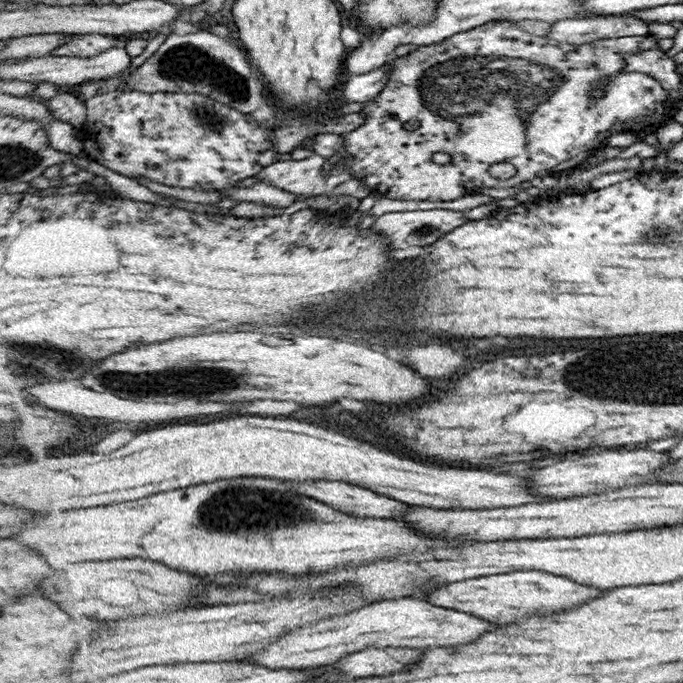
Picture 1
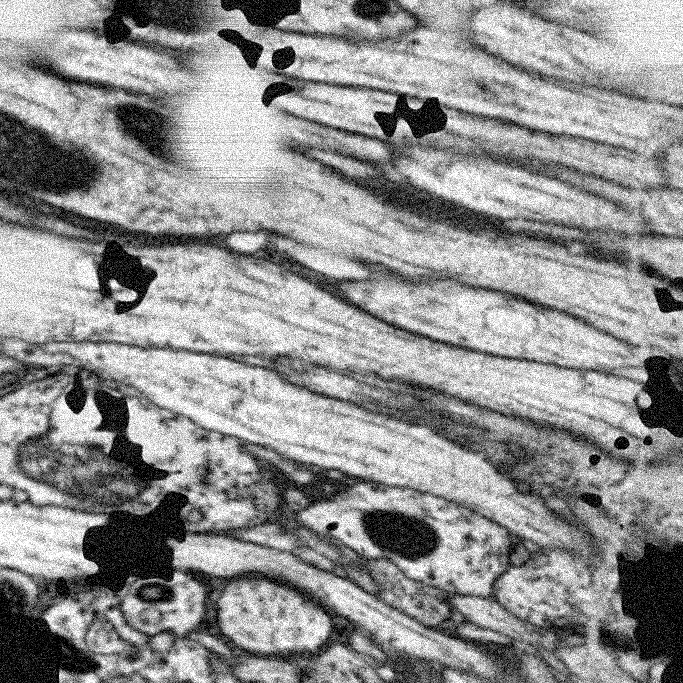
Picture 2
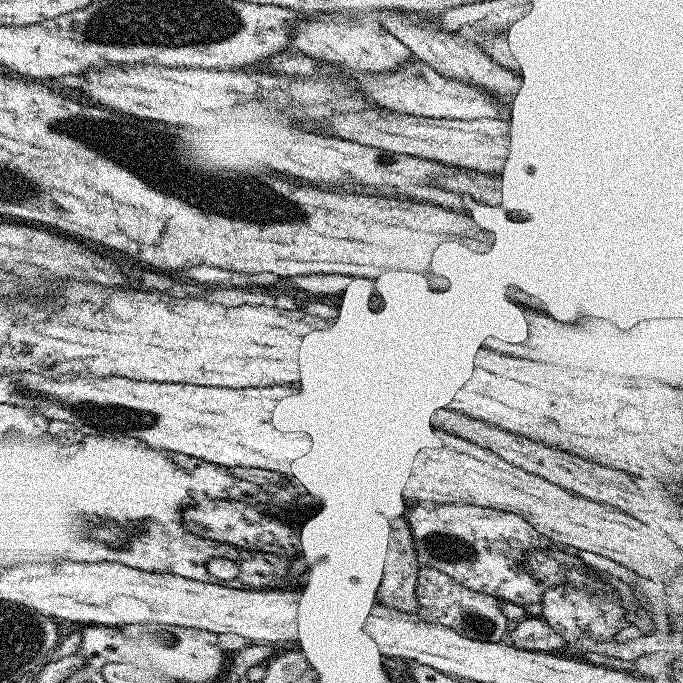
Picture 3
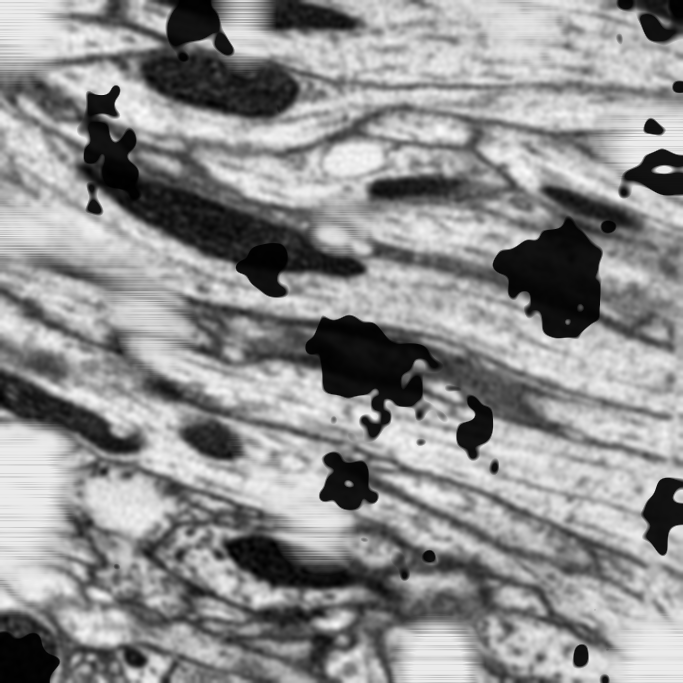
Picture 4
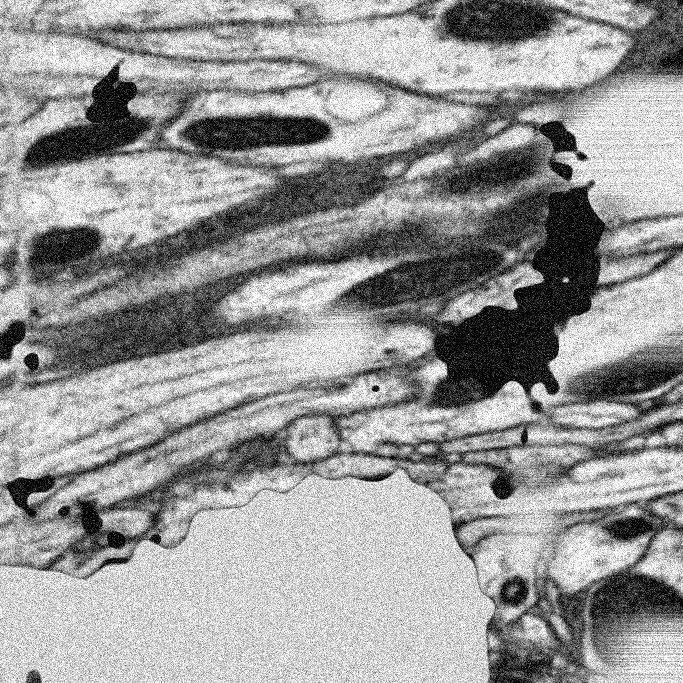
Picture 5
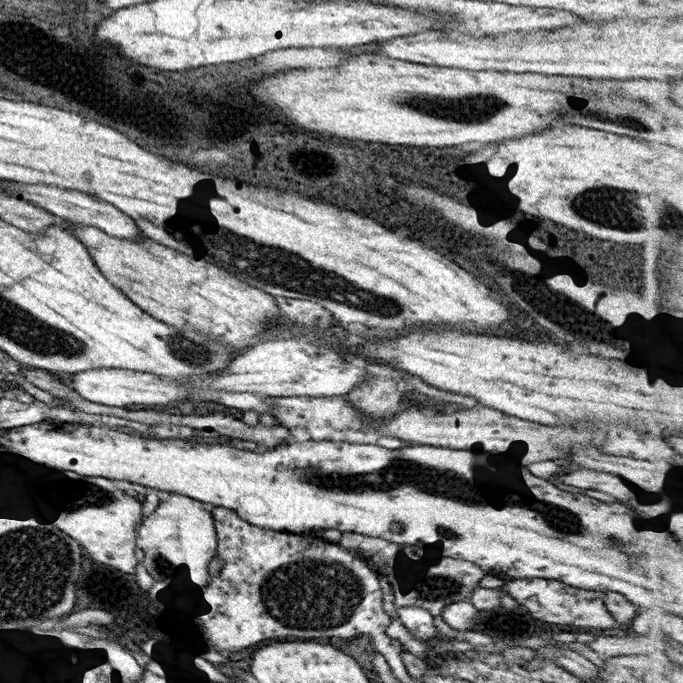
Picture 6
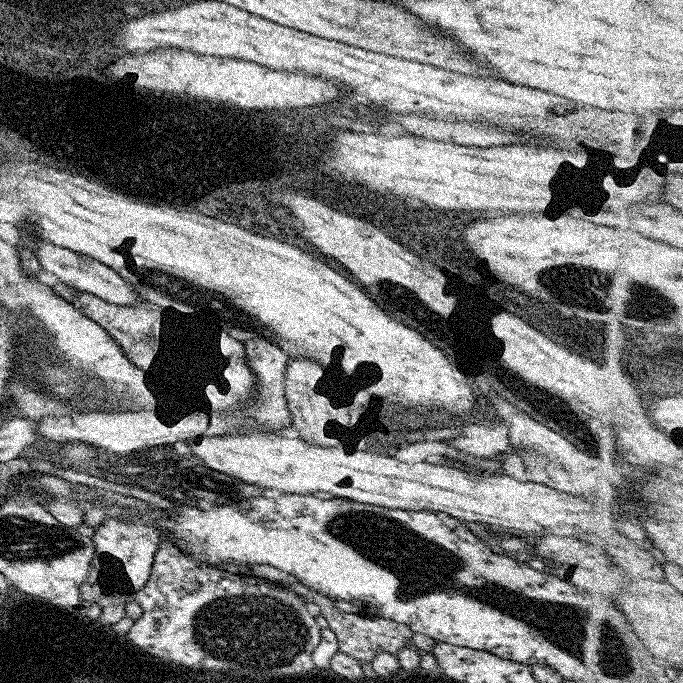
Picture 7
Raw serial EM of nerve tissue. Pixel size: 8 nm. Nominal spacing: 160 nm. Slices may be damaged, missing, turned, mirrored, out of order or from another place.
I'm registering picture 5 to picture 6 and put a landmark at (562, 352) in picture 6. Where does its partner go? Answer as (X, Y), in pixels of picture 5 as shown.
(113, 379)

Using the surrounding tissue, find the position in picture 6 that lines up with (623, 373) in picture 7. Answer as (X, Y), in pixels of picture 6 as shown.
(662, 291)

